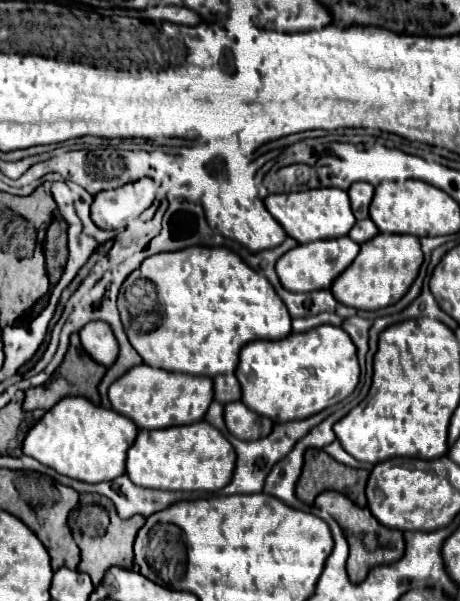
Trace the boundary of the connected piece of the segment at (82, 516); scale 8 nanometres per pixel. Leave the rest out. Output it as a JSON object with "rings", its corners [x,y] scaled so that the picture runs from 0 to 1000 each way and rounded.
{"rings":[[[178,820],[174,824],[174,840],[170,847],[157,854],[157,874],[161,874],[161,897],[165,907],[178,917],[178,933],[170,940],[174,950],[191,953],[200,970],[213,973],[226,960],[226,950],[239,947],[243,940],[261,940],[274,947],[300,947],[291,937],[291,897],[296,887],[304,884],[304,877],[313,874],[313,860],[291,857],[287,864],[261,864],[252,854],[252,844],[239,830],[230,830],[226,824],[209,824],[209,820]]]}

